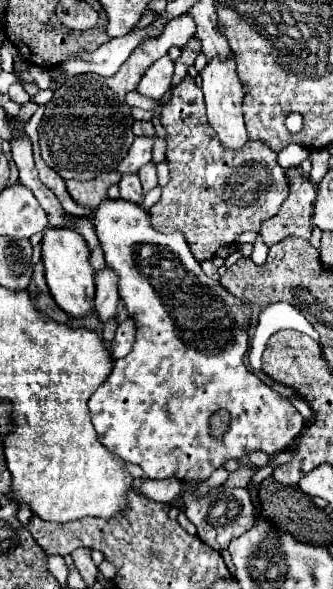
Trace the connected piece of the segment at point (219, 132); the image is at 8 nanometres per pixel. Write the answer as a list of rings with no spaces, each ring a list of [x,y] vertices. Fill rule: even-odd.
[[[230,54],[226,60],[220,56],[214,56],[204,70],[202,70],[202,92],[206,98],[208,108],[208,122],[214,128],[216,136],[220,138],[222,146],[226,150],[240,150],[248,142],[248,130],[242,118],[242,98],[244,98],[244,86],[236,72],[236,56]]]

